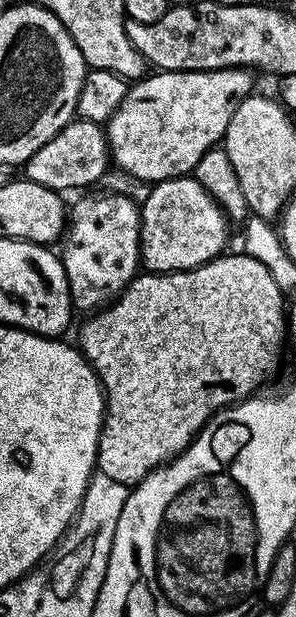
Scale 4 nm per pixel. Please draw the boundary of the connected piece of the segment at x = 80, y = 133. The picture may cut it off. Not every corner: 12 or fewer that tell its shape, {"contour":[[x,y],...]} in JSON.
{"contour":[[70,121],[23,166],[39,187],[88,190],[108,169],[106,130]]}

